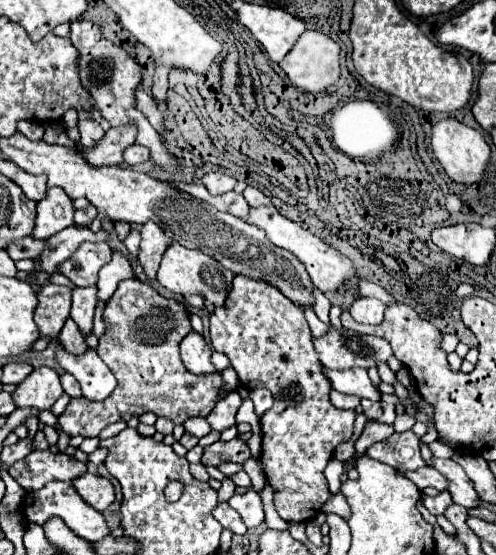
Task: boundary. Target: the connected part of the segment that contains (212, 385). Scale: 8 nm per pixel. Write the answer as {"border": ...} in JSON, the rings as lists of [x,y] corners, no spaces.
{"border":[[[125,279],[119,283],[111,301],[105,305],[103,321],[107,325],[107,331],[99,341],[97,353],[104,363],[109,365],[109,369],[115,369],[117,387],[111,393],[111,397],[107,397],[105,401],[99,401],[99,403],[85,401],[81,397],[71,399],[65,413],[59,417],[59,425],[63,427],[63,431],[69,437],[75,437],[75,435],[97,437],[103,427],[107,427],[115,421],[129,421],[131,417],[139,417],[147,411],[153,411],[157,417],[167,417],[179,425],[185,423],[189,417],[207,417],[211,413],[215,401],[219,399],[217,397],[217,389],[221,385],[219,373],[209,375],[209,377],[193,377],[193,373],[187,373],[187,369],[183,367],[183,361],[179,357],[179,343],[191,331],[189,311],[187,311],[185,303],[175,301],[175,299],[165,299],[155,287],[151,287],[145,281]]]}

